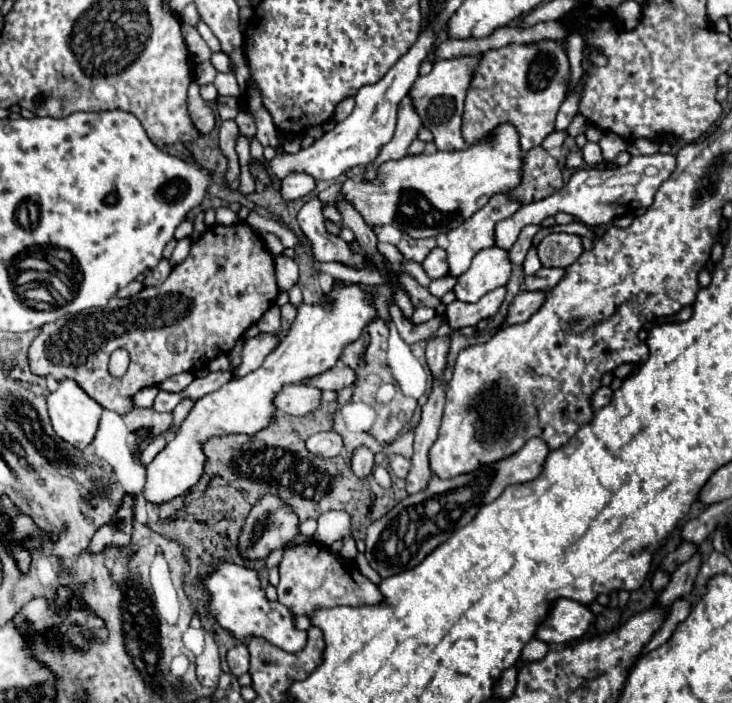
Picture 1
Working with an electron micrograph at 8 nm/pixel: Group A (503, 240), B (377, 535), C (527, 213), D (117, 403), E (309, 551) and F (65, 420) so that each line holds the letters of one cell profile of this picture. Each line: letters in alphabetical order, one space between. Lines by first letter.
A C
B
D
E
F

